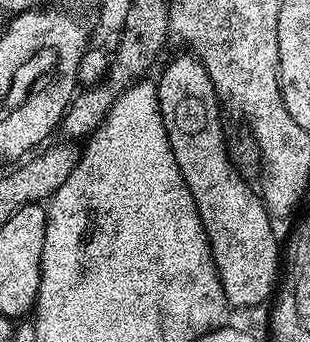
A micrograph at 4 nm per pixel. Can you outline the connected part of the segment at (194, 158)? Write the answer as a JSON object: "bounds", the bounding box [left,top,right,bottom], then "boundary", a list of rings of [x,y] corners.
{"bounds":[155,51,281,311],"boundary":[[[183,51],[180,57],[168,63],[167,70],[157,77],[155,90],[165,131],[169,135],[169,147],[173,147],[177,167],[197,203],[227,304],[234,308],[236,305],[240,311],[262,306],[277,285],[281,241],[279,243],[275,238],[267,206],[243,182],[227,154],[223,121],[219,118],[221,98],[205,67],[190,51]]]}

